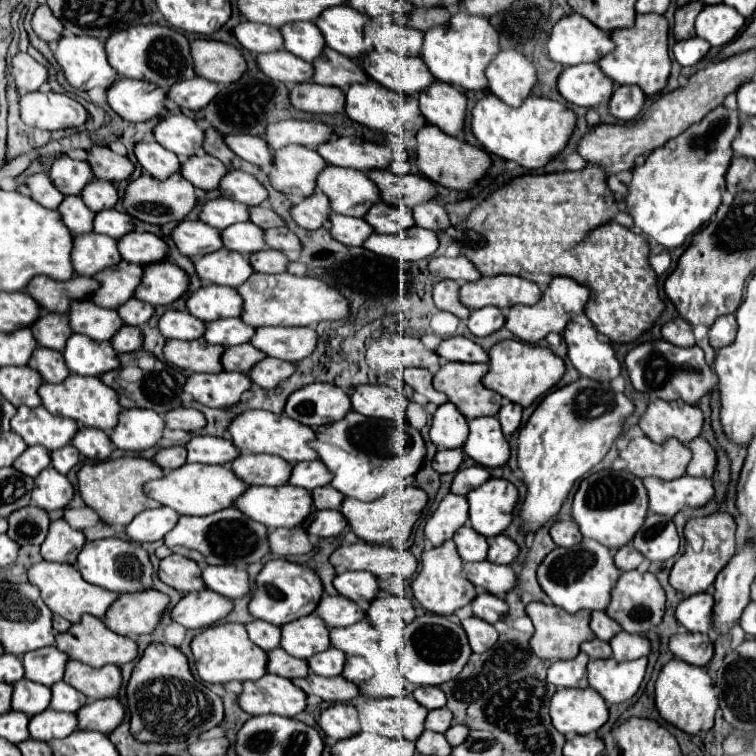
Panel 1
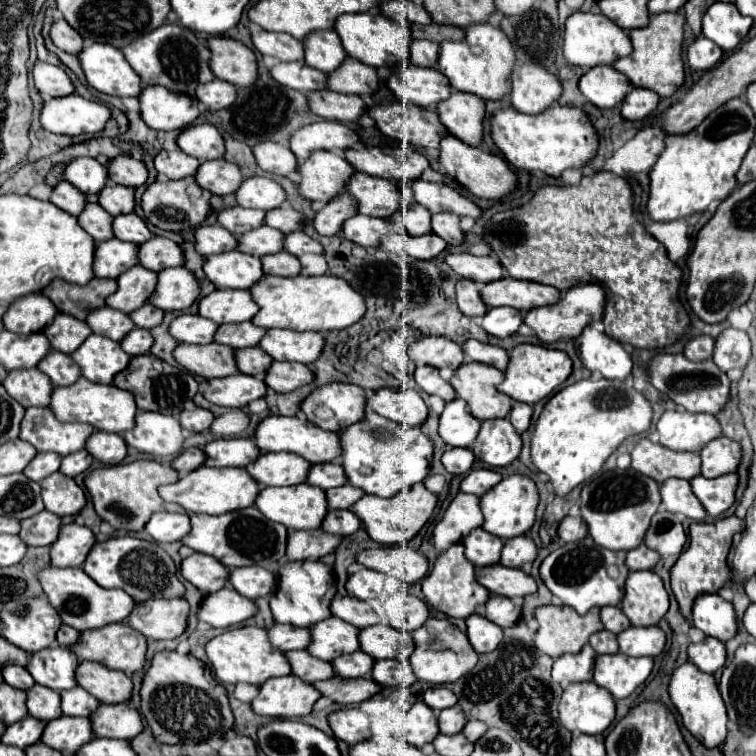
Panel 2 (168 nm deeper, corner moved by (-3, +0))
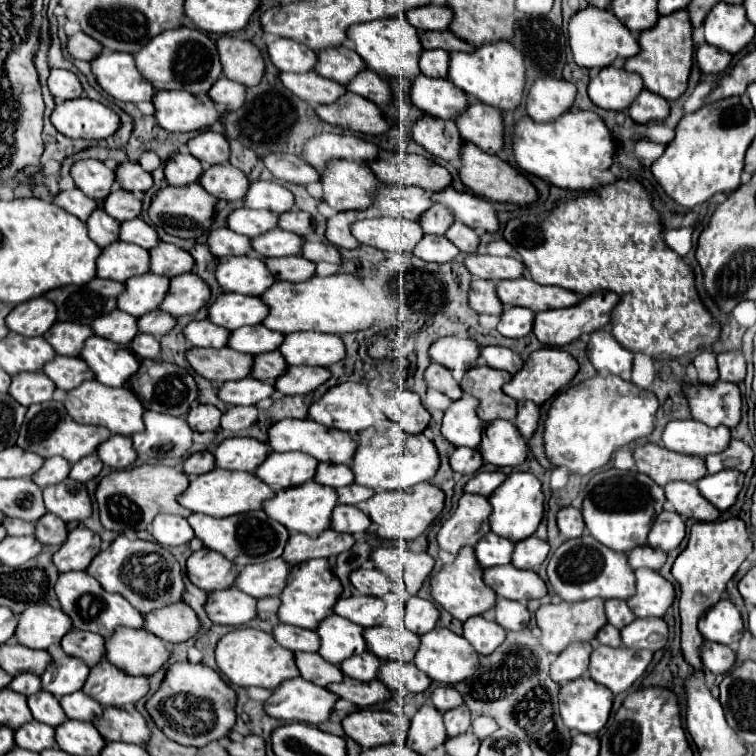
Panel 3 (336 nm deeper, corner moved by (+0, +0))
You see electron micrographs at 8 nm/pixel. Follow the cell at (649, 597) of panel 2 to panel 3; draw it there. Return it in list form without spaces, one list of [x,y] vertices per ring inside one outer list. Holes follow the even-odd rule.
[[[639,569],[635,571],[635,577],[637,593],[631,599],[627,599],[627,605],[631,607],[635,617],[663,617],[675,599],[673,585],[667,579],[663,579],[657,571]]]

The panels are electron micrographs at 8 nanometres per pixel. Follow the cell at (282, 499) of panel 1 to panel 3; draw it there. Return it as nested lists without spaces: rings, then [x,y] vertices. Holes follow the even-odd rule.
[[[307,481],[299,487],[287,487],[277,491],[271,499],[263,503],[263,511],[271,515],[271,519],[275,519],[277,523],[283,523],[289,531],[299,531],[299,533],[307,533],[315,537],[329,527],[329,517],[335,505],[337,505],[335,489],[319,485],[315,481]]]

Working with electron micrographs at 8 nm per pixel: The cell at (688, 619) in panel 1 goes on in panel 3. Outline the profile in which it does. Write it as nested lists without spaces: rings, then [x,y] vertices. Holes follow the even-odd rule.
[[[721,599],[701,615],[699,631],[709,641],[723,643],[723,645],[735,643],[743,635],[741,613],[729,599]]]

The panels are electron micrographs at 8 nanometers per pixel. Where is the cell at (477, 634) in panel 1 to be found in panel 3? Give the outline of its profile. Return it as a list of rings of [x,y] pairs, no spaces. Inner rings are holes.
[[[469,617],[463,623],[463,637],[473,645],[479,655],[491,655],[505,639],[505,629],[485,617]]]

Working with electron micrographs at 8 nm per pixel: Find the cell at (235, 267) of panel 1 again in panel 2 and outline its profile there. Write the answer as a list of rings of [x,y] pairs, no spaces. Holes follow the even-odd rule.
[[[238,249],[210,255],[204,263],[204,273],[218,289],[250,289],[264,275],[260,259]]]

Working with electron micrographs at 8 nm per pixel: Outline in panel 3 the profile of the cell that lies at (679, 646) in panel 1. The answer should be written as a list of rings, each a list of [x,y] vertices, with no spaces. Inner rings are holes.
[[[703,641],[699,655],[701,655],[703,669],[709,669],[715,675],[729,671],[731,665],[735,663],[735,653],[727,645],[715,641]]]

